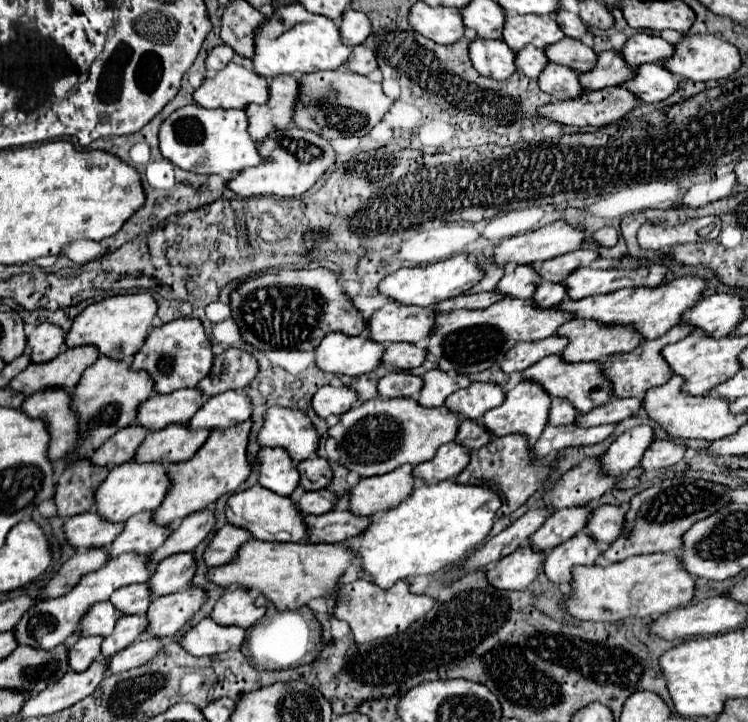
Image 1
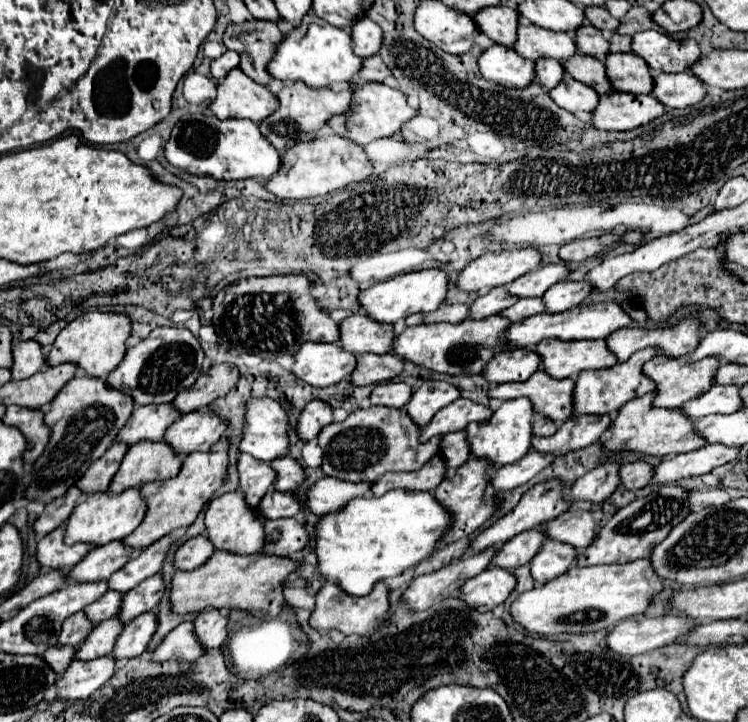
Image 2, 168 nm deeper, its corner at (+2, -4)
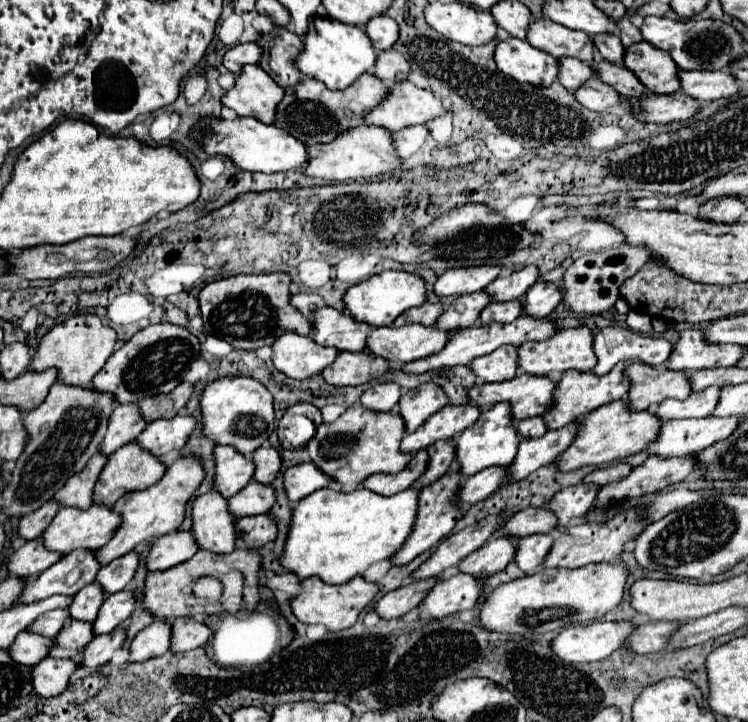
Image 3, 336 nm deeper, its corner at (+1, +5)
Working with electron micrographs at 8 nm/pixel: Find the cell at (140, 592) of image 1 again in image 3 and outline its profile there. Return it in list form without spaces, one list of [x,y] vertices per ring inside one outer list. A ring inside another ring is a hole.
[[[93,582],[91,586],[85,586],[83,590],[79,590],[79,594],[73,596],[69,614],[73,620],[95,622],[103,602],[105,602],[105,590],[99,586],[99,582]]]

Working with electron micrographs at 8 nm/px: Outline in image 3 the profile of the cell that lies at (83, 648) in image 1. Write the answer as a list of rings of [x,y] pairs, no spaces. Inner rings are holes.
[[[27,632],[27,634],[19,634],[19,638],[15,640],[15,646],[11,646],[9,654],[11,654],[11,658],[15,658],[15,662],[33,666],[49,656],[51,646],[53,646],[53,638],[45,638],[35,632]]]

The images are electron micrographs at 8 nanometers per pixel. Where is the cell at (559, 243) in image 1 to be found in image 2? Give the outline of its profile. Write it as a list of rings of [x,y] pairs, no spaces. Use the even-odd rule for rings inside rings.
[[[518,249],[504,253],[482,255],[468,263],[456,279],[456,287],[466,293],[484,293],[492,287],[502,287],[518,279],[520,275],[540,265],[540,253],[536,249]]]

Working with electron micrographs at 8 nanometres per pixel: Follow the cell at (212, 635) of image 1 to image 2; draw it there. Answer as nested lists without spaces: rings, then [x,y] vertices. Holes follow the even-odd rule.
[[[184,621],[178,627],[174,627],[164,641],[154,649],[152,653],[152,661],[196,661],[200,655],[204,653],[202,645],[198,643],[194,631],[192,631],[192,623]]]

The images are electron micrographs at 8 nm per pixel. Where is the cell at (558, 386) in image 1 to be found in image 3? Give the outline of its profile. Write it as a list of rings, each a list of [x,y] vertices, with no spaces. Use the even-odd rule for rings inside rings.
[[[523,372],[505,382],[473,386],[469,390],[469,398],[481,408],[497,402],[509,402],[515,420],[525,420],[545,414],[545,410],[555,400],[555,386],[557,382],[547,376],[533,376]]]

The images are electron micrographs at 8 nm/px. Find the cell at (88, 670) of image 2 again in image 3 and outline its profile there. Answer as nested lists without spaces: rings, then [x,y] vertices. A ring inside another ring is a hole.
[[[45,658],[43,662],[35,664],[33,688],[43,698],[59,696],[63,690],[67,690],[73,684],[71,674],[75,674],[79,668],[81,668],[79,660]]]

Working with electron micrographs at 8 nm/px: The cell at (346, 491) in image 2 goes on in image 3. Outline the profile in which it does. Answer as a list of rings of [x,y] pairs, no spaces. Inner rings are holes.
[[[313,462],[293,466],[285,472],[285,490],[291,502],[299,502],[321,488],[329,488],[331,482],[333,478],[319,472],[319,468]]]

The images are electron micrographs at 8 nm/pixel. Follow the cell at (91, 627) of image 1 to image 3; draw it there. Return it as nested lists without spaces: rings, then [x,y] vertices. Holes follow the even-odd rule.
[[[53,610],[51,614],[45,614],[43,618],[39,618],[39,622],[35,622],[35,626],[31,626],[29,632],[37,632],[41,636],[47,636],[47,638],[55,638],[61,628],[65,626],[65,622],[69,622],[71,616],[69,616],[69,610]]]

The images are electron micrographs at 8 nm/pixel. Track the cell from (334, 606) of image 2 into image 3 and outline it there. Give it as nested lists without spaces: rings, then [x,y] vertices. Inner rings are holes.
[[[363,576],[347,582],[347,586],[327,586],[321,578],[305,578],[303,592],[291,600],[293,614],[305,624],[323,624],[331,632],[345,630],[355,624],[361,610],[377,596],[379,586],[367,582]]]

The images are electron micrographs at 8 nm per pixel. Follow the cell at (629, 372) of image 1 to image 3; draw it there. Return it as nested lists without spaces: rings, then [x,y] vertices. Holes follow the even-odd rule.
[[[619,362],[609,374],[597,376],[593,372],[577,372],[577,370],[567,370],[563,372],[561,382],[557,384],[555,390],[555,404],[543,414],[543,420],[547,422],[549,430],[557,430],[565,426],[567,422],[573,422],[577,418],[585,418],[593,410],[597,410],[603,404],[609,404],[613,400],[625,398],[629,394],[629,378],[625,376],[625,362]]]

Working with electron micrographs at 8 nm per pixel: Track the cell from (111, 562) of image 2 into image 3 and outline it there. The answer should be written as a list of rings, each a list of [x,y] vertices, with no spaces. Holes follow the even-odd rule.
[[[73,550],[47,568],[37,580],[31,578],[19,602],[33,602],[53,594],[77,594],[83,586],[95,582],[97,572],[99,560],[95,558],[95,550]]]

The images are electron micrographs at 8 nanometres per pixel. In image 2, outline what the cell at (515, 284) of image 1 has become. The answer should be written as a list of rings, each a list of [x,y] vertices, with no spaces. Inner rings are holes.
[[[504,287],[490,289],[482,297],[476,297],[476,301],[470,305],[470,319],[482,319],[482,317],[496,315],[496,313],[504,311],[506,307],[510,307],[514,301],[516,299],[510,297]]]

